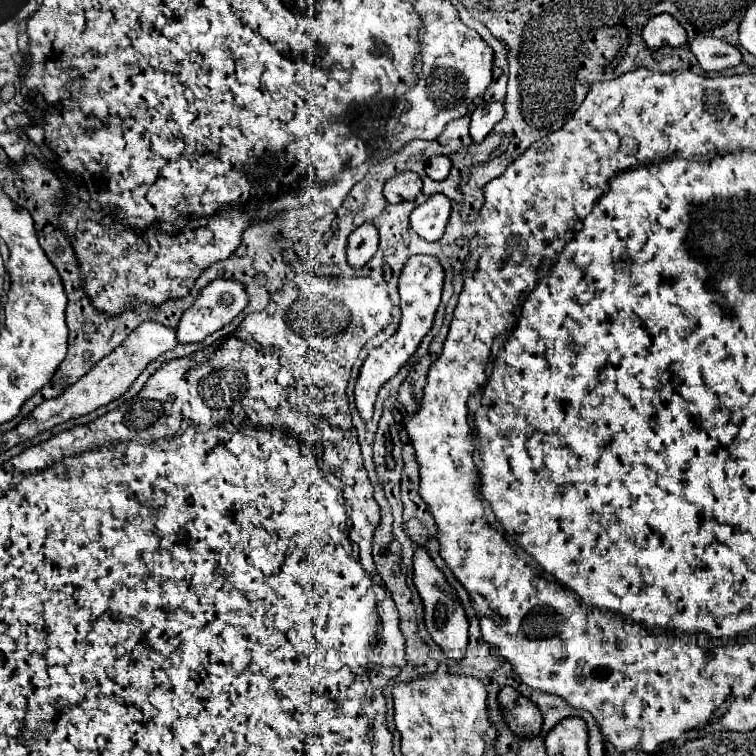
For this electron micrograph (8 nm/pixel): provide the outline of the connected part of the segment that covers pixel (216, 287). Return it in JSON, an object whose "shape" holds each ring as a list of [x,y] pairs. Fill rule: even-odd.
{"shape":[[[214,280],[206,288],[202,288],[200,298],[184,312],[180,324],[178,324],[178,342],[190,344],[190,342],[202,342],[212,332],[220,330],[222,326],[230,324],[248,304],[248,294],[244,284],[236,280]]]}

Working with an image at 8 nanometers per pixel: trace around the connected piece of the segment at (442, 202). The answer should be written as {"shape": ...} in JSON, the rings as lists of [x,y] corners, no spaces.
{"shape":[[[434,194],[424,204],[414,208],[414,212],[410,216],[412,230],[420,238],[424,238],[428,242],[436,242],[444,234],[450,212],[452,212],[452,200],[444,194]]]}

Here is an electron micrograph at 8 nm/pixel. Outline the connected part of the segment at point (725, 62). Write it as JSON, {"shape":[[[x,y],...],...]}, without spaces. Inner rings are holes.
{"shape":[[[696,38],[690,42],[690,48],[706,72],[720,72],[742,62],[742,54],[738,52],[738,48],[724,40]]]}

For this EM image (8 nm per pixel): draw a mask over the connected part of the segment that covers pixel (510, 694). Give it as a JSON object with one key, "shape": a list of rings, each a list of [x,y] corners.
{"shape":[[[504,686],[500,690],[498,700],[504,708],[506,722],[516,736],[532,738],[540,732],[542,712],[536,708],[536,704],[532,704],[532,700],[528,700],[526,696],[522,696],[520,692],[516,692],[510,686]]]}

